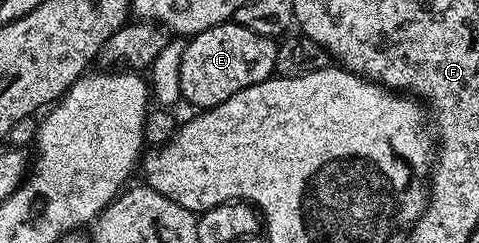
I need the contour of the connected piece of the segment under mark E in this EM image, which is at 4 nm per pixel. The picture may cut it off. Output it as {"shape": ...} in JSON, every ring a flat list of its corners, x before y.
{"shape":[[231,20,206,28,185,41,181,64,181,94,197,111,211,110,247,86,265,82,276,74,277,43]]}

